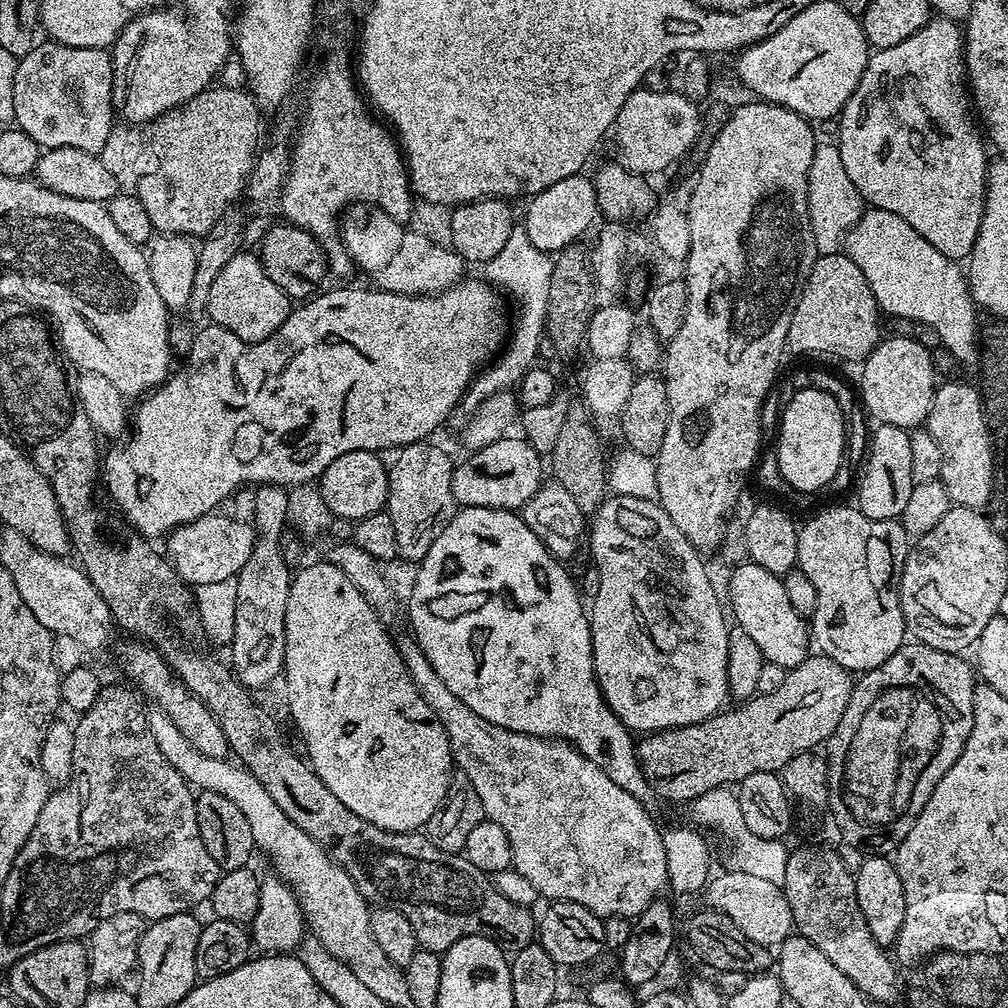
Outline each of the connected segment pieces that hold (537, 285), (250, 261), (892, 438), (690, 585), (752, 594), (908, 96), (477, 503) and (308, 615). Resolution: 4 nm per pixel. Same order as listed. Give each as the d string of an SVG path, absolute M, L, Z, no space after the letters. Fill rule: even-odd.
M515 228L512 230L510 238L507 239L506 246L485 265L484 271L486 273L484 274L488 282L496 285L505 293L507 293L506 291L510 292L519 303L519 308L516 316L514 312L512 333L508 344L510 348L505 347L497 357L497 360L499 360L496 368L492 368L493 366L485 367L471 382L464 399L467 409L472 410L486 397L517 385L521 377L535 365L540 338L542 342L545 335L548 294L550 292L553 264L554 258L549 253L536 248L529 242L526 231L522 228Z
M245 250L236 253L218 270L218 278L214 278L210 286L206 316L211 323L230 330L230 334L238 334L238 338L257 344L270 338L270 334L286 322L293 307L290 297L265 274L259 255Z
M877 423L871 429L866 449L866 459L858 476L860 501L858 507L862 514L875 520L894 520L900 517L906 501L910 498L912 475L910 474L909 429Z
M615 494L605 498L597 511L591 514L590 527L586 532L586 544L587 547L588 544L592 547L592 560L596 563L593 564L594 571L600 575L598 590L590 604L592 657L594 658L596 680L600 683L600 692L604 695L604 701L608 703L610 710L614 710L617 718L636 734L665 732L667 728L690 726L717 715L730 700L728 675L726 674L730 624L726 619L726 608L722 603L721 593L720 596L716 593L716 588L712 585L712 580L708 577L703 562L700 561L701 553L688 541L686 534L682 534L682 530L678 530L678 526L674 526L674 522L670 522L670 514L666 514L666 510L660 507L656 500L643 500Z
M751 562L733 567L730 574L732 577L728 580L726 600L730 605L731 619L735 627L746 630L746 634L754 638L758 650L762 650L765 661L791 670L808 659L810 628L805 617L800 616L798 610L794 610L790 597L786 595L783 579L770 574L770 570L762 570L762 566ZM730 603L732 603L732 608Z
M932 18L929 19L925 28L910 34L910 38L898 42L898 46L873 51L869 55L868 65L854 90L854 94L848 99L844 111L838 117L838 123L840 123L838 143L842 154L842 166L846 166L846 174L850 174L850 182L854 182L854 186L858 186L862 198L871 207L890 210L894 214L898 214L898 218L906 218L906 222L910 222L910 226L914 226L914 230L918 230L918 234L922 234L922 238L926 238L926 242L933 244L947 260L957 262L967 261L968 257L972 255L972 247L978 238L978 230L982 226L982 214L984 213L984 195L988 189L988 166L990 163L989 149L986 147L985 137L982 135L977 121L975 119L973 119L974 121L968 120L970 88L966 83L965 39L965 33L957 21L947 18Z
M508 434L504 436L503 439L490 443L490 445L486 446L484 449L479 449L476 452L468 452L467 455L464 456L466 457L465 460L462 461L461 464L459 461L459 463L457 463L455 467L453 467L452 489L454 490L454 498L456 499L456 503L460 508L502 508L505 510L520 510L523 509L525 502L527 502L527 500L530 499L530 497L540 489L541 483L546 476L545 465L543 464L544 468L542 465L540 465L540 460L542 460L541 453L536 452L534 450L534 446L530 446L527 440L523 438L517 438L517 440L515 440L515 438L512 436L512 434Z
M321 562L321 564L305 563L292 578L290 594L286 598L286 650L284 651L284 667L282 669L282 681L288 687L288 712L292 715L292 724L296 727L296 732L300 735L300 740L304 743L303 755L311 764L314 774L326 782L326 790L346 806L358 818L366 818L374 826L378 826L387 832L416 832L427 825L428 819L440 808L440 803L446 798L448 784L452 780L454 765L452 763L452 751L450 742L446 738L446 730L442 722L426 706L426 701L422 694L414 686L410 674L400 657L399 647L388 637L389 629L380 621L378 614L362 598L362 590L338 570L338 566Z

